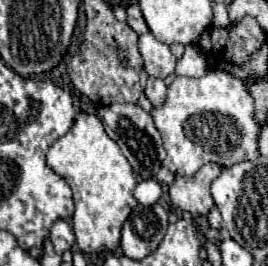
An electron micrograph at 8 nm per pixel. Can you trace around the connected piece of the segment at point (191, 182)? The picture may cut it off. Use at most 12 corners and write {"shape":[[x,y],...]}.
{"shape":[[208,163],[190,179],[176,175],[172,203],[206,215],[214,207],[210,183],[220,175]]}

